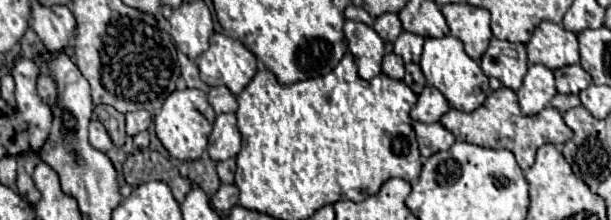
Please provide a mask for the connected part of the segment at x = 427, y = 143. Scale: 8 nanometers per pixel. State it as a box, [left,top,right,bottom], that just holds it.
[413,122,455,158]

